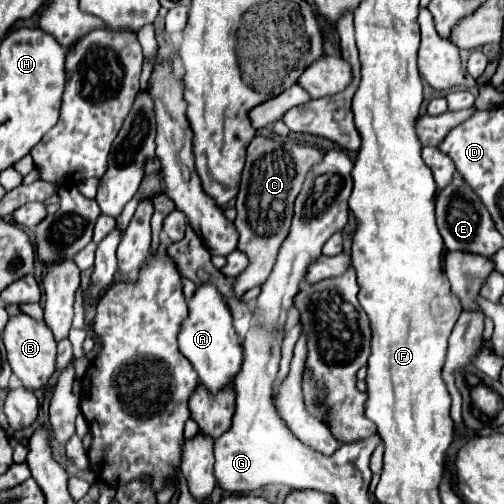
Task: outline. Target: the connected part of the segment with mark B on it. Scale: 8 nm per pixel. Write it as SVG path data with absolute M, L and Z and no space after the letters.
M28 314L12 316L2 332L2 338L8 350L8 362L12 366L12 372L22 380L22 384L28 390L46 388L52 374L56 372L56 340L46 322L38 322Z

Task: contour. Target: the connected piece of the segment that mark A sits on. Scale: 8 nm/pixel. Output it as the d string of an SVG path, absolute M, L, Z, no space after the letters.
M214 284L196 286L194 296L188 300L188 316L178 332L178 350L190 360L200 376L200 384L204 384L210 392L222 390L240 372L242 346L232 326L232 312Z

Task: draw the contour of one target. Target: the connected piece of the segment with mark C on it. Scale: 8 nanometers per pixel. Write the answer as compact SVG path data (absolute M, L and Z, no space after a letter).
M254 136L248 146L246 166L242 174L240 192L236 198L236 230L240 234L238 250L246 252L250 266L236 278L236 294L244 294L254 286L262 286L276 264L278 248L288 236L290 222L294 216L294 200L302 190L306 172L318 162L322 162L324 152L310 144L300 144L292 140L278 140L278 136Z

